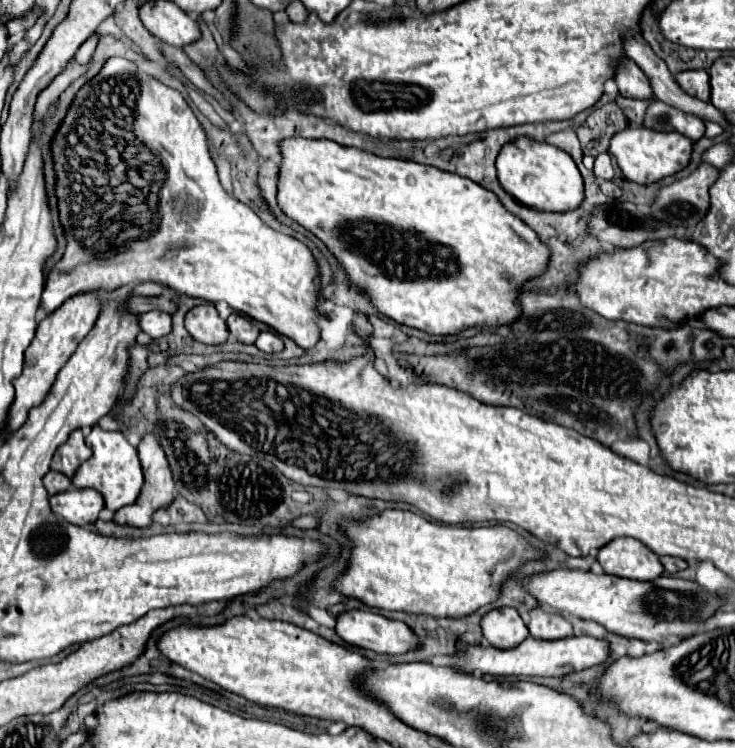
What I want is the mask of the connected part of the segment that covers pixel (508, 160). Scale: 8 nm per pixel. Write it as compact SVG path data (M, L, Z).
M516 138L500 150L496 168L500 174L500 186L520 204L526 204L540 212L570 212L582 204L582 176L574 160L556 146L530 138Z

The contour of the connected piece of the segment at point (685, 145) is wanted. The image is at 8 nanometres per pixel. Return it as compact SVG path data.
M628 126L620 134L616 134L616 138L610 142L608 152L616 158L626 180L636 184L652 184L666 176L674 176L676 172L688 166L692 154L692 142L678 132L652 132L642 126L638 128Z

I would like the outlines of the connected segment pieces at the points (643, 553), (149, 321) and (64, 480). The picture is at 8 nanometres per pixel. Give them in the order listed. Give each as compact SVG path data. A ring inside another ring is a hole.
M616 538L608 542L600 548L598 562L604 566L606 574L632 580L654 580L664 572L660 558L634 538Z
M146 312L140 316L140 324L142 324L142 330L152 336L154 340L156 338L162 338L166 334L170 334L172 330L172 316L166 314L166 312Z
M50 470L50 472L44 476L44 488L46 488L48 494L52 496L52 494L58 494L58 492L64 492L64 490L72 488L72 482L70 482L68 476Z

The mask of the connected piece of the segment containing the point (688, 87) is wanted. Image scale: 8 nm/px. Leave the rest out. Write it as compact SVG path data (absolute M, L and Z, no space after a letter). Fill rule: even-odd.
M686 70L686 72L678 72L676 74L676 82L680 84L680 88L704 102L710 102L710 76L706 70Z

